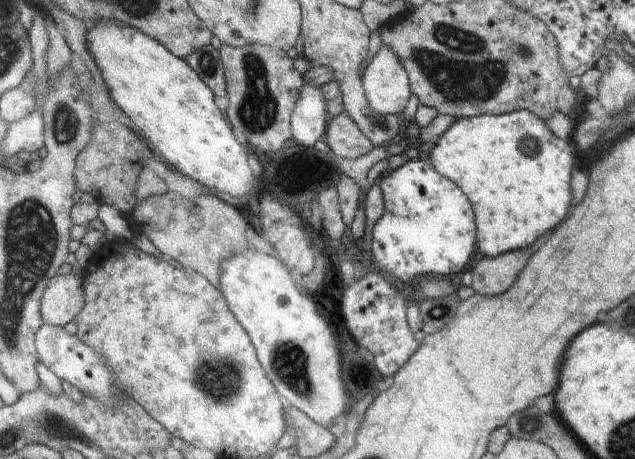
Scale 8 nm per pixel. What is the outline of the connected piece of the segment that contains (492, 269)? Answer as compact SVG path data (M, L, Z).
M554 230L539 236L534 244L525 248L505 252L501 256L487 257L480 261L471 271L474 278L474 290L484 296L499 296L515 286L515 282L529 264L534 249L538 251L552 236Z

